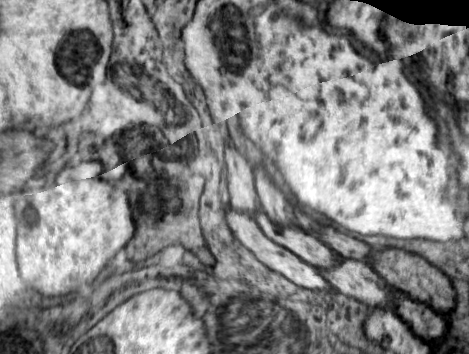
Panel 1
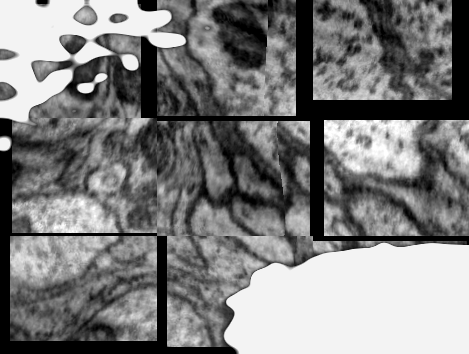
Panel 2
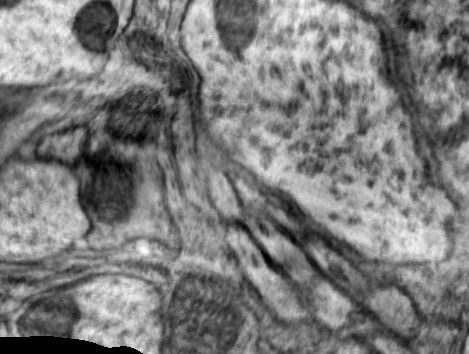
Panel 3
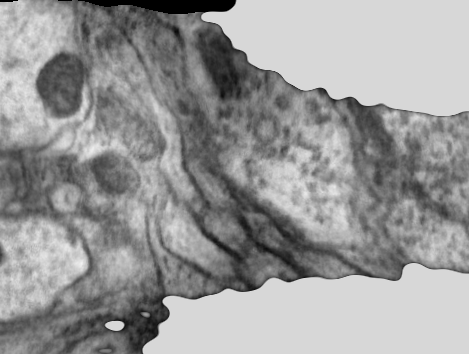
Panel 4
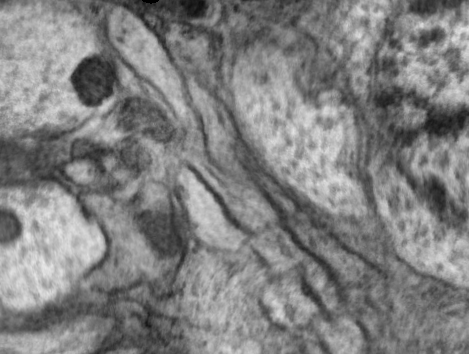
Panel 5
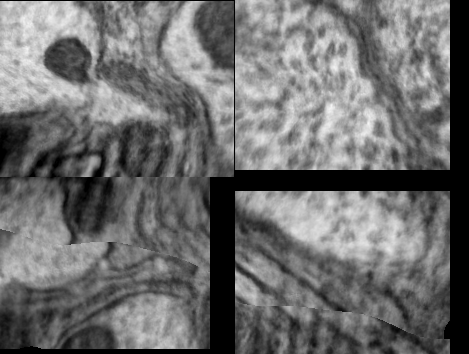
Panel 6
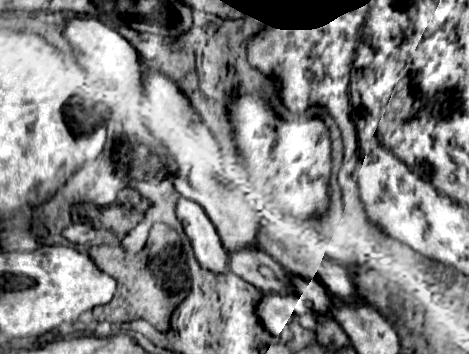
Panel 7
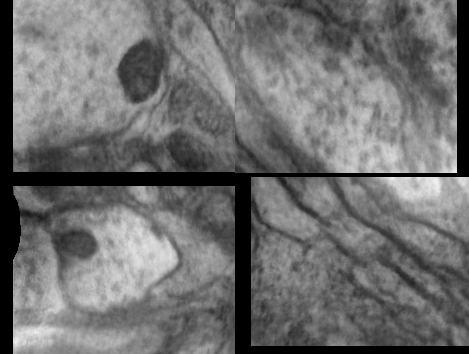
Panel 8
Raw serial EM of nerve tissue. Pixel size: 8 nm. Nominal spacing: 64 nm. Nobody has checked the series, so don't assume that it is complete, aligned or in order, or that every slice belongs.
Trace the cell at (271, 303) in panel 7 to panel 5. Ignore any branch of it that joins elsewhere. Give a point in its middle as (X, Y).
(287, 306)

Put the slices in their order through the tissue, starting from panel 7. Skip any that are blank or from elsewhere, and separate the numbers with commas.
7, 5, 8, 4, 2, 1, 6, 3

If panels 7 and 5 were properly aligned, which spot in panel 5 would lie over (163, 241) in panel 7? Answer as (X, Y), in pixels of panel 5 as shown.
(152, 199)

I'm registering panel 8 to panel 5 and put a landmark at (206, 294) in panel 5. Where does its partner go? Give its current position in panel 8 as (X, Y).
(286, 266)

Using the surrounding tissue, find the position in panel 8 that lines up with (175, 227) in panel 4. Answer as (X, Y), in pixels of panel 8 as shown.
(272, 203)

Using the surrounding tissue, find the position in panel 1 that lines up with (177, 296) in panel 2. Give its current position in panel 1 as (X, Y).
(172, 301)

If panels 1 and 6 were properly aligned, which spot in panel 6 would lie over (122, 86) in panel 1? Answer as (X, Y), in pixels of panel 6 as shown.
(116, 86)

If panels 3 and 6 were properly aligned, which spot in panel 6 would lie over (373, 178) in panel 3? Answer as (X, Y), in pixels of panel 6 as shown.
(367, 164)

